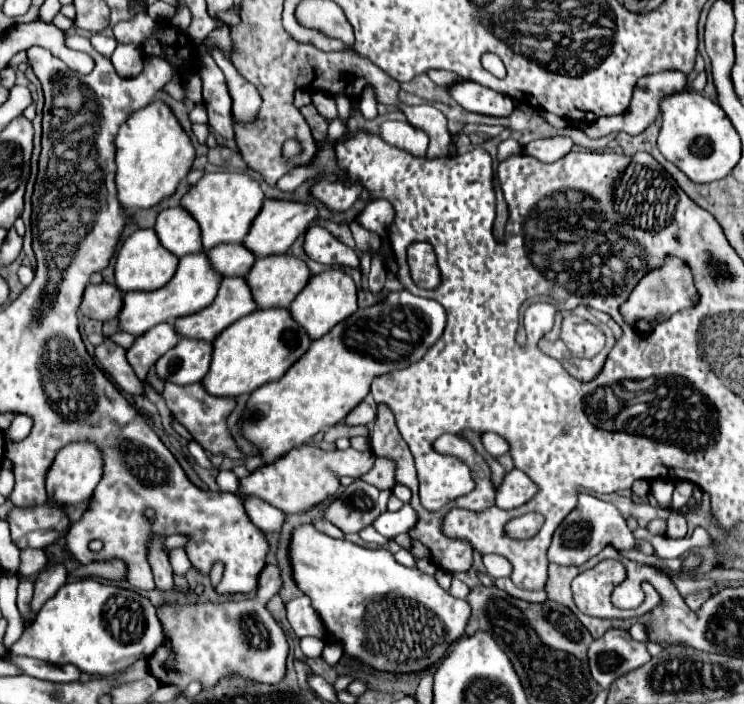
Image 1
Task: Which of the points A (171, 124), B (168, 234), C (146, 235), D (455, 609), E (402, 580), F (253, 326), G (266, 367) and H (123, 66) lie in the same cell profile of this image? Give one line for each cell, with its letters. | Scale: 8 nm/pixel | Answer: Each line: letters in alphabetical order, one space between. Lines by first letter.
A
B
C
D E
F G
H

